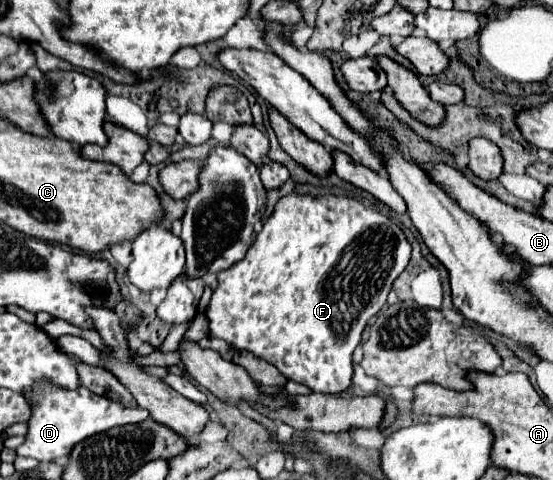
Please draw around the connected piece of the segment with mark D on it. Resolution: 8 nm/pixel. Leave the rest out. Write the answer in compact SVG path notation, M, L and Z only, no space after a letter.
M79 386L77 390L35 390L33 394L41 394L41 398L37 398L37 406L31 408L27 442L17 448L17 454L35 458L39 462L51 462L67 456L77 442L93 434L105 432L115 426L137 424L149 418L149 412L143 408L127 408L119 402L97 396L83 386Z

